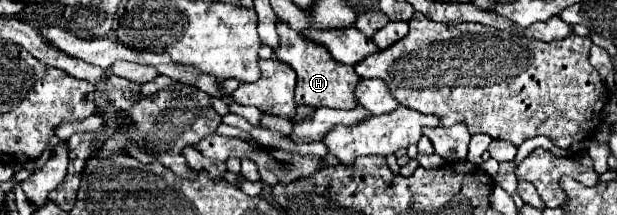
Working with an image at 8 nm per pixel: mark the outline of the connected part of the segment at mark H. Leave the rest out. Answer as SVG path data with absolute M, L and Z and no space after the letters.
M277 19L277 33L279 33L279 47L275 49L275 57L291 65L297 73L297 89L295 89L295 103L297 105L309 105L309 107L331 107L331 109L355 109L355 85L359 81L359 75L351 65L335 63L335 59L329 55L329 51L301 35L299 31L293 31L287 23Z

